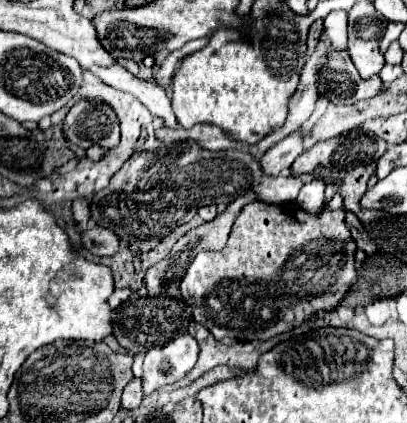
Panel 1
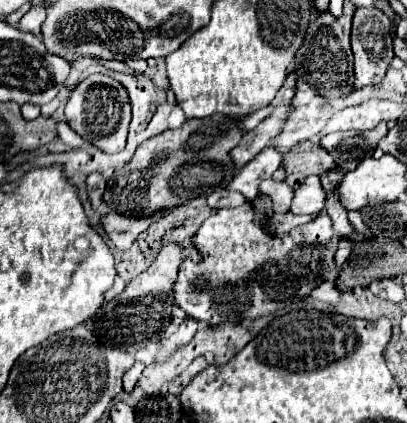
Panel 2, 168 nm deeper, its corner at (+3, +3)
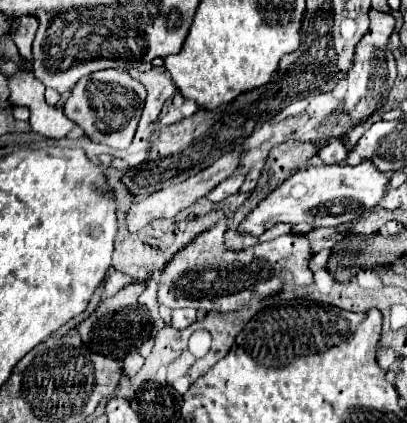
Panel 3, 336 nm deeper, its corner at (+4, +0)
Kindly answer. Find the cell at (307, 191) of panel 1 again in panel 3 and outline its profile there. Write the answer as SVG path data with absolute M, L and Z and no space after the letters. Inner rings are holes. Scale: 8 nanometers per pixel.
M360 163L360 165L316 165L306 167L290 175L286 181L282 181L270 195L266 195L238 225L238 233L242 235L254 235L260 237L266 229L288 223L308 223L312 227L338 227L352 219L356 219L364 209L376 205L386 191L388 177L372 163Z

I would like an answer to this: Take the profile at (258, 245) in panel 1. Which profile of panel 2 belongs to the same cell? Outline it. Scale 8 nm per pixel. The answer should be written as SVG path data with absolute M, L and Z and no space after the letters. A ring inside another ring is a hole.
M243 202L237 208L225 206L197 230L193 244L203 254L203 262L193 264L185 260L179 266L179 276L173 286L175 302L191 318L207 326L229 322L249 326L261 316L275 314L283 302L307 298L321 282L335 282L339 276L335 264L339 240L325 212L309 224L289 230L289 234L271 236L267 228L255 222L251 202ZM273 264L279 274L273 274Z

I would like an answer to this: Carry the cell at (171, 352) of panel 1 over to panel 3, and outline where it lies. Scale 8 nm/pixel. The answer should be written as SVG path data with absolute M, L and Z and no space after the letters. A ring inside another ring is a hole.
M194 309L172 311L172 327L176 327L176 329L184 329L184 327L192 325L194 321L198 321L198 311L194 311Z

